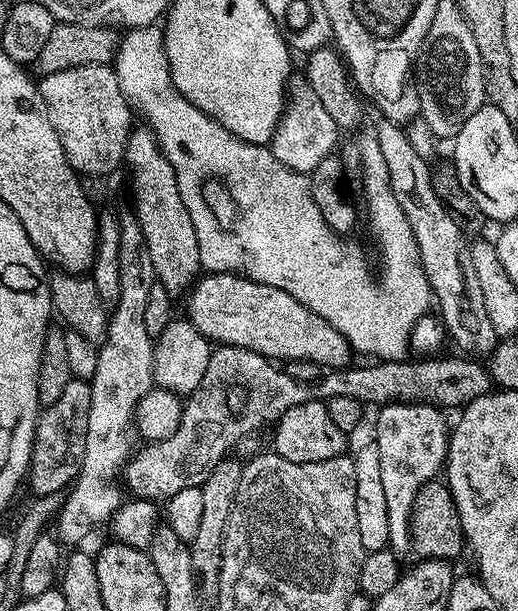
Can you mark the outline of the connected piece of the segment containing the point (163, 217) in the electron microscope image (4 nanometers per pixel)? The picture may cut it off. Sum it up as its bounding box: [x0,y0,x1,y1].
[124,124,202,296]

